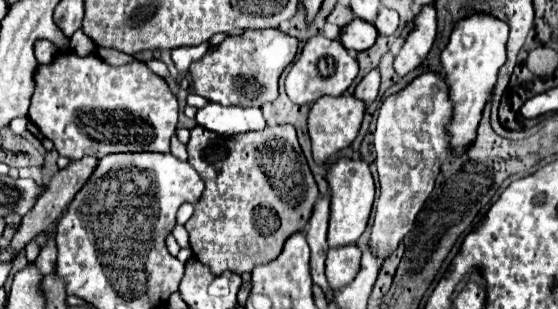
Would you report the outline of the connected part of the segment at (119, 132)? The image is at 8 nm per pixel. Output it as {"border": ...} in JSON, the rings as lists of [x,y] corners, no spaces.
{"border":[[[62,52],[50,64],[38,66],[36,90],[30,104],[30,120],[40,132],[54,142],[60,156],[80,160],[84,156],[102,158],[114,152],[170,152],[170,136],[178,122],[178,102],[168,84],[156,76],[144,62],[130,62],[124,66],[110,66],[98,56],[80,58],[74,52]]]}

